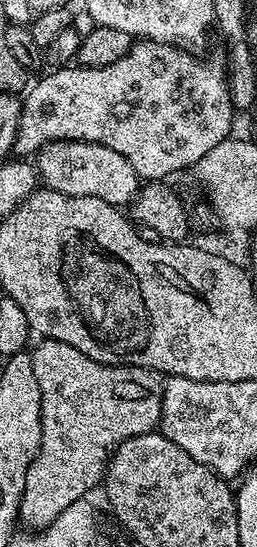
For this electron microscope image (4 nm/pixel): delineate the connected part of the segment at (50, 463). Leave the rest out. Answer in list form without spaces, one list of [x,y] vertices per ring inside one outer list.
[[[42,338],[38,343],[41,344],[35,349],[32,348],[31,354],[35,369],[35,381],[39,381],[39,393],[41,394],[41,444],[35,461],[31,461],[31,469],[27,469],[19,516],[20,522],[22,524],[25,522],[29,526],[26,528],[29,529],[42,529],[49,526],[73,502],[84,500],[89,495],[88,491],[93,491],[96,487],[98,490],[102,486],[105,468],[109,465],[109,458],[112,457],[113,451],[123,441],[136,435],[145,435],[148,431],[154,430],[161,422],[161,406],[163,405],[163,379],[156,371],[149,371],[145,367],[119,367],[115,363],[100,363],[87,357],[87,353],[79,353],[79,349],[71,349],[71,345],[67,345],[63,341]]]

